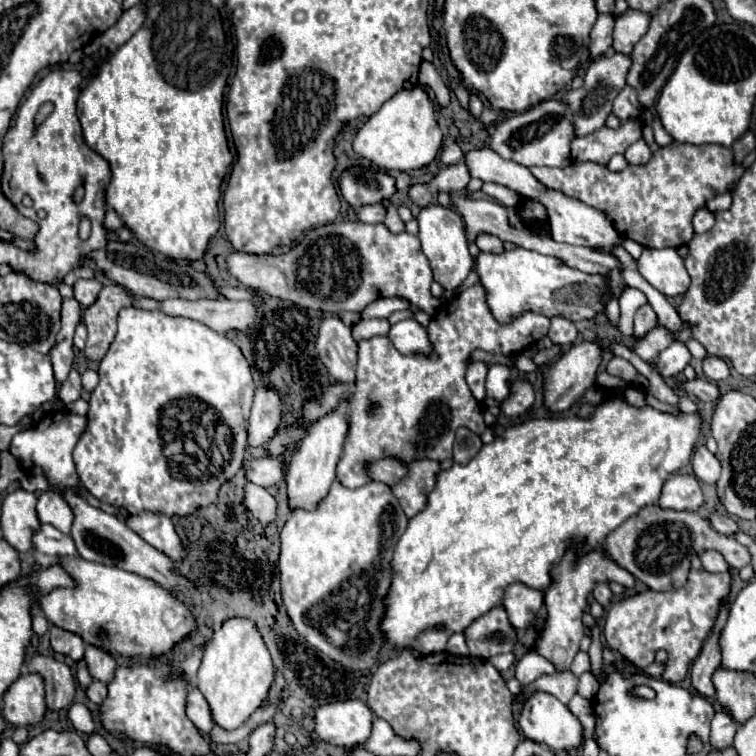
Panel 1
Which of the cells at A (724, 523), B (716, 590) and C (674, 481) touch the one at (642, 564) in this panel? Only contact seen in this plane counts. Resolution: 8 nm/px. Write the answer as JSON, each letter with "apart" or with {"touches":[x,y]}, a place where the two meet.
{"A":{"touches":[713,528]},"B":{"touches":[673,587]},"C":{"touches":[676,510]}}

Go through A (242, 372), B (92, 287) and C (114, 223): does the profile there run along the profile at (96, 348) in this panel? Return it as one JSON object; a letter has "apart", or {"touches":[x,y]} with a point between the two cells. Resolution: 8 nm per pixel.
{"A":{"touches":[117,323]},"B":{"touches":[96,297]},"C":"apart"}

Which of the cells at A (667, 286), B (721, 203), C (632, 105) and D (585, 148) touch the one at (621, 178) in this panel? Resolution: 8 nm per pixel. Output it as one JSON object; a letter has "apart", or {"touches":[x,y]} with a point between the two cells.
{"A":{"touches":[660,248]},"B":{"touches":[714,196]},"C":"apart","D":{"touches":[589,163]}}

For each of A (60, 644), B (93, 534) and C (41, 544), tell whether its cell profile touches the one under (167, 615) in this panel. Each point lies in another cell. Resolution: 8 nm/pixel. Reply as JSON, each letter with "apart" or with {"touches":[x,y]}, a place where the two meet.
{"A":{"touches":[70,632]},"B":{"touches":[125,570]},"C":{"touches":[66,557]}}

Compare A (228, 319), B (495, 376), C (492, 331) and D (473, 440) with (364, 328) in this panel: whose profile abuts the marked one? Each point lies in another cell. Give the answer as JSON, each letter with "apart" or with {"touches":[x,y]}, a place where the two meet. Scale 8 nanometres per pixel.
{"A":"apart","B":"apart","C":{"touches":[372,336]},"D":"apart"}

